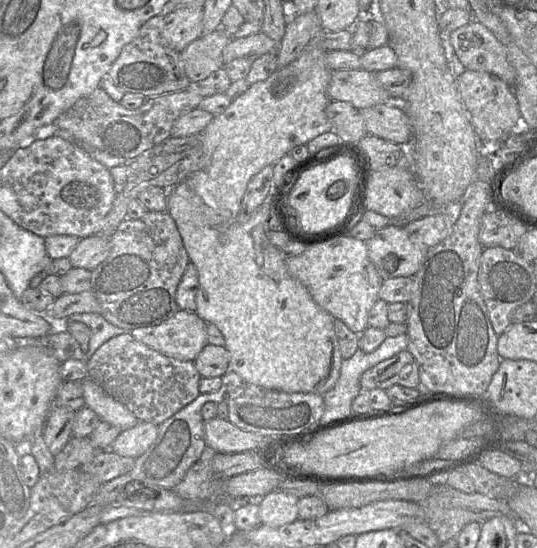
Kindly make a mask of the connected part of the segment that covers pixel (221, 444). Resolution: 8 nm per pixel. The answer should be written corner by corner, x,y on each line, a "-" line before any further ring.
215,417
205,421
205,444
217,453
234,454
258,451
267,444
271,436
246,432
227,419

